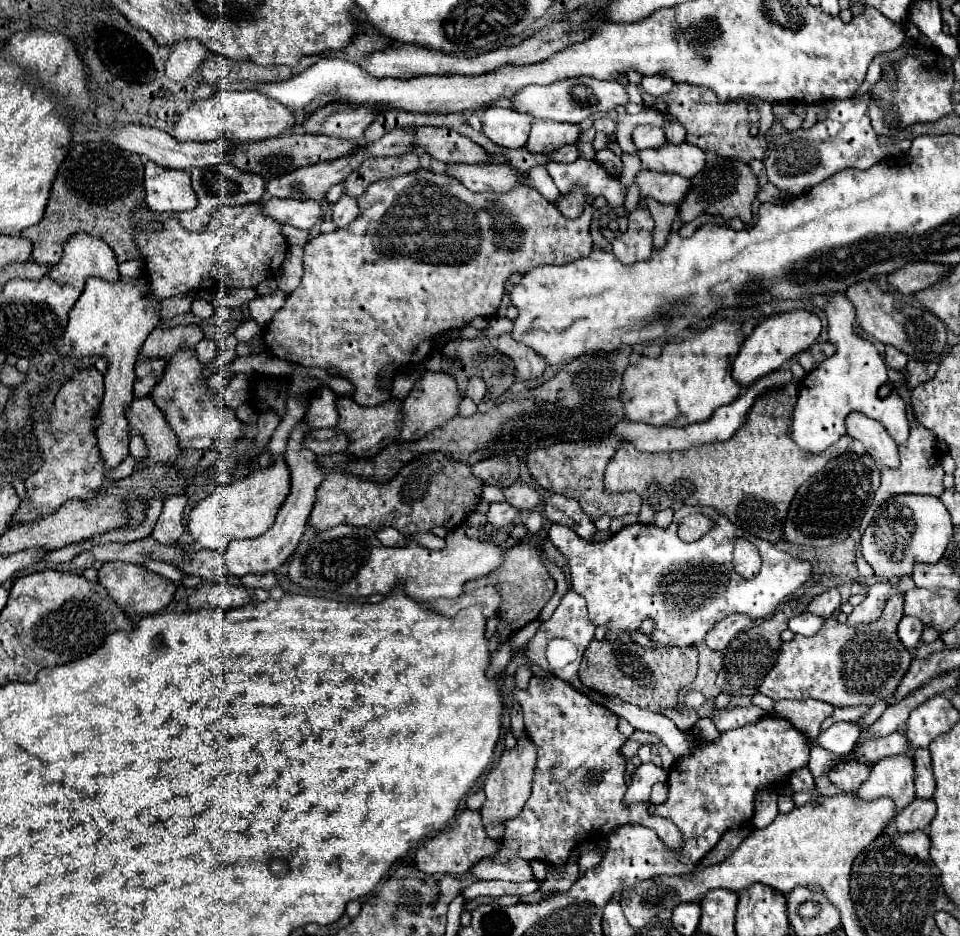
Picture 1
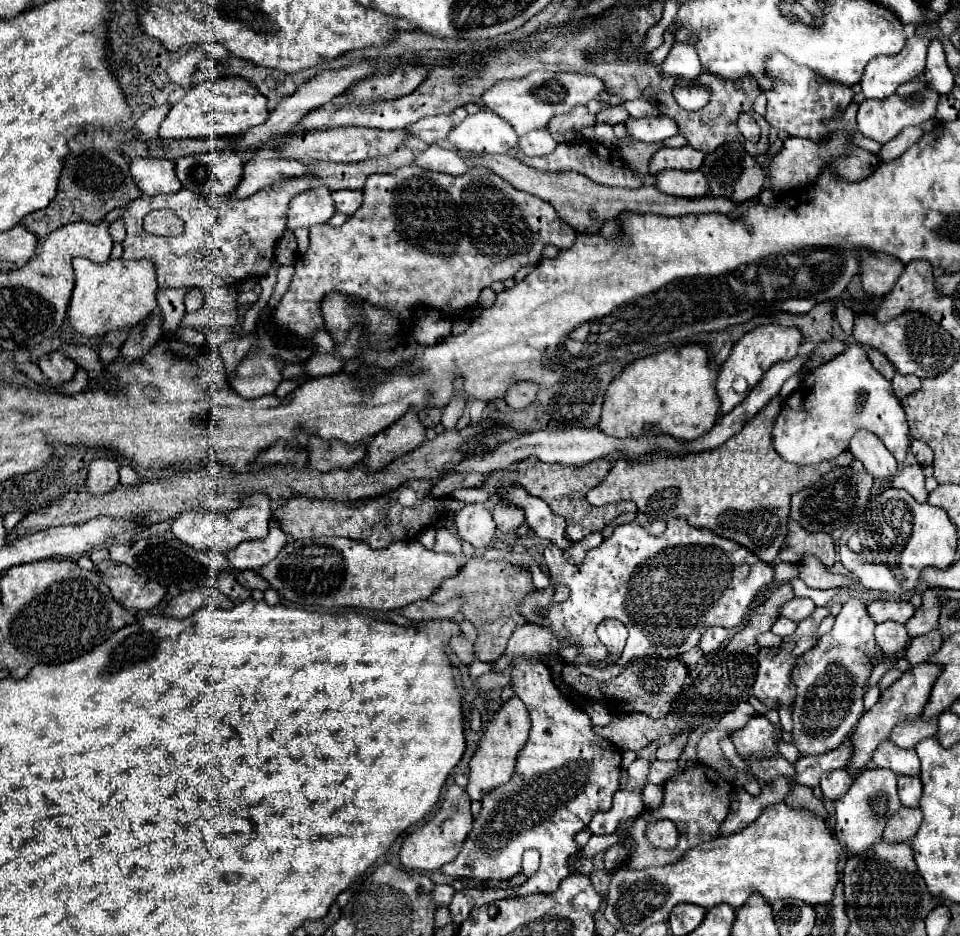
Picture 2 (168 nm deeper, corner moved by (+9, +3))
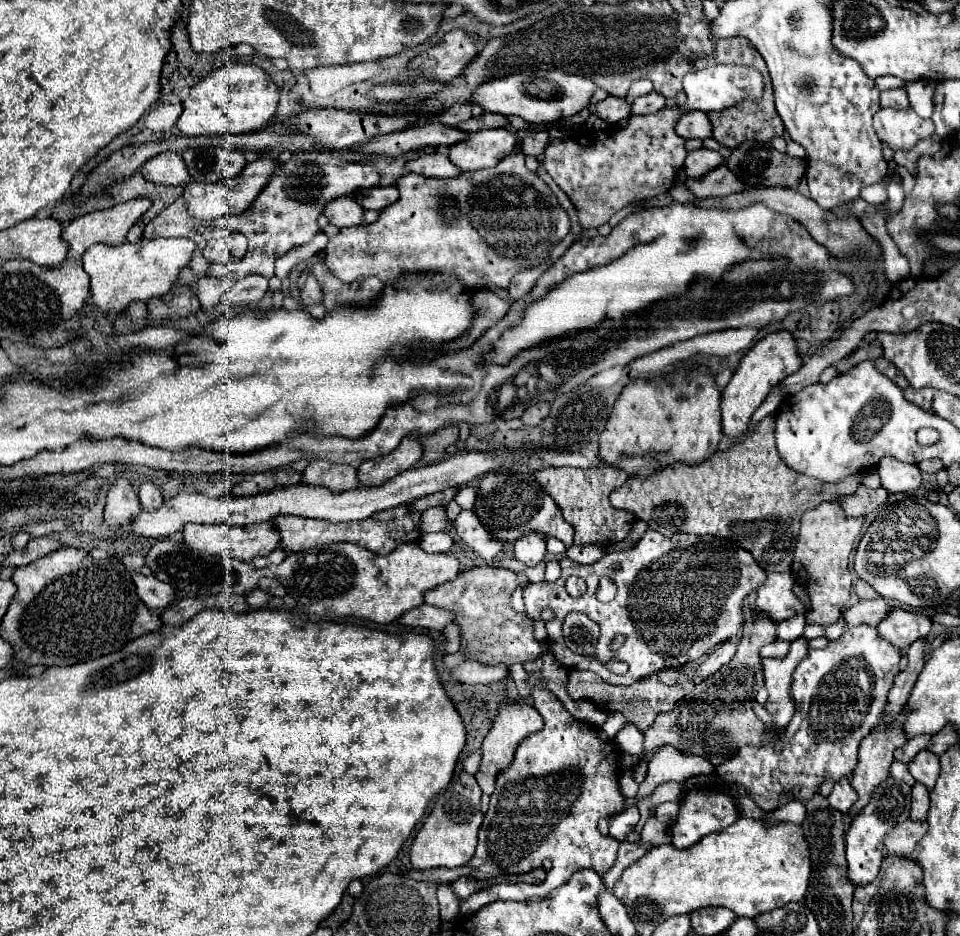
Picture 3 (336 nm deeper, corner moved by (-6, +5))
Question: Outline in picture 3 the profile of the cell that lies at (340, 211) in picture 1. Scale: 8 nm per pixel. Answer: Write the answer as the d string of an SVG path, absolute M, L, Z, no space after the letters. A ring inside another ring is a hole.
M377 186L377 188L359 190L353 196L365 210L383 210L399 198L399 190L397 186Z

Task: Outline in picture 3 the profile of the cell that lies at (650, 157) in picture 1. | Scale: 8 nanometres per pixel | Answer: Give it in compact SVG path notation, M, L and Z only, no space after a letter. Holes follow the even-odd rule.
M701 148L701 150L693 150L687 154L685 164L683 164L683 172L687 178L701 178L721 164L723 164L723 156L719 152Z

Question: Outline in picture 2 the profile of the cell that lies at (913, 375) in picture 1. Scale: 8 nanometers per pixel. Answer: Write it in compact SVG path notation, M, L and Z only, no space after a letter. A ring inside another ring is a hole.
M896 374L892 378L892 388L894 388L894 394L902 400L906 394L912 394L912 392L916 392L920 388L920 378L916 378L912 374L906 374L906 376Z

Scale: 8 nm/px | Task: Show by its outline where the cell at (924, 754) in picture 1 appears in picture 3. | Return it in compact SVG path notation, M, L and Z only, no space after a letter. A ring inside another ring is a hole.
M915 784L913 792L911 792L911 820L923 822L927 818L927 810L929 810L929 790L923 784Z

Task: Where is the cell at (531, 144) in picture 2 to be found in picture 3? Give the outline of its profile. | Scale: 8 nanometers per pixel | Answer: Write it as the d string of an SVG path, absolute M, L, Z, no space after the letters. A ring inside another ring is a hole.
M531 130L531 132L517 132L519 150L525 156L537 156L545 152L545 146L549 142L549 134L545 130Z

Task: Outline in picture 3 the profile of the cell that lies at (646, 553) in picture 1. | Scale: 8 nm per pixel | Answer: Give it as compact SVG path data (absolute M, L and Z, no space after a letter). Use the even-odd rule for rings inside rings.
M647 530L635 548L623 552L605 554L601 546L589 544L571 546L565 554L571 560L567 556L561 558L563 574L559 580L527 584L523 588L527 614L537 620L545 608L553 610L555 616L553 620L545 622L545 628L547 648L553 652L555 662L571 670L591 670L607 684L615 686L631 686L633 682L639 682L663 668L681 668L709 654L717 644L735 638L743 628L743 598L757 590L767 576L765 570L753 560L753 556L741 546L717 536L695 536L683 532L665 538L655 530ZM615 562L621 564L621 570L617 572L611 570L611 564ZM569 576L579 576L587 582L587 592L583 596L571 598L567 594L565 580ZM601 578L611 578L617 586L615 600L607 604L595 598L595 590ZM569 612L583 612L601 624L601 638L595 656L573 654L565 646L561 624ZM615 634L623 634L625 642L619 650L613 652L611 640ZM609 660L621 660L629 666L629 670L625 674L613 674L607 668Z

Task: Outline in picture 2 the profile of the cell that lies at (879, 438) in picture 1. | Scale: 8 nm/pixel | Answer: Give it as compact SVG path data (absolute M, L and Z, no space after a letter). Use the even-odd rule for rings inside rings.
M858 430L852 436L850 442L850 452L862 460L864 468L876 478L888 478L894 476L898 472L898 462L896 458L892 458L892 454L888 452L888 448L868 430Z

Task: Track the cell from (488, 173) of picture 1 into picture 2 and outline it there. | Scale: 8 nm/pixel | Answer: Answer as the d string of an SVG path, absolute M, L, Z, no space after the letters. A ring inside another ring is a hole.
M432 144L426 152L422 152L416 158L416 164L422 166L424 170L444 172L444 174L452 174L452 176L466 174L470 170L470 164L464 158L460 158L454 150L440 148L436 144Z

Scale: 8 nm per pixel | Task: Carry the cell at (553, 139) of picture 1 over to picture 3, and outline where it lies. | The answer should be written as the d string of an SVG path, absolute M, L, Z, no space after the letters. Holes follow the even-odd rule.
M609 96L607 100L599 102L597 106L591 104L589 110L597 112L605 122L611 122L611 124L631 116L631 104L627 100L623 100L623 98L615 98L615 96Z

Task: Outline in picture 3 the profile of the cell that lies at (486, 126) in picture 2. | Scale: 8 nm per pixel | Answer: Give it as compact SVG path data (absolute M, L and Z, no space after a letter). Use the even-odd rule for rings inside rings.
M505 128L471 132L469 140L449 146L449 160L463 172L491 168L515 150L515 134Z

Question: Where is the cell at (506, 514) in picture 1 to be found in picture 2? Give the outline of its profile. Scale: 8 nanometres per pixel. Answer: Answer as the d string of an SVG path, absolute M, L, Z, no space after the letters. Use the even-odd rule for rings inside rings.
M466 504L454 516L458 534L468 540L474 548L484 548L494 540L496 524L492 512L486 510L484 504Z

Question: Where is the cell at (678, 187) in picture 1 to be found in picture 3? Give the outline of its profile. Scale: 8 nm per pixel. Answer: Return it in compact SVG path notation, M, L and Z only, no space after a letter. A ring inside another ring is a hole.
M725 164L715 168L713 172L705 174L699 180L687 180L687 188L697 196L697 198L711 198L711 196L729 196L735 192L745 190L745 182L739 180Z

